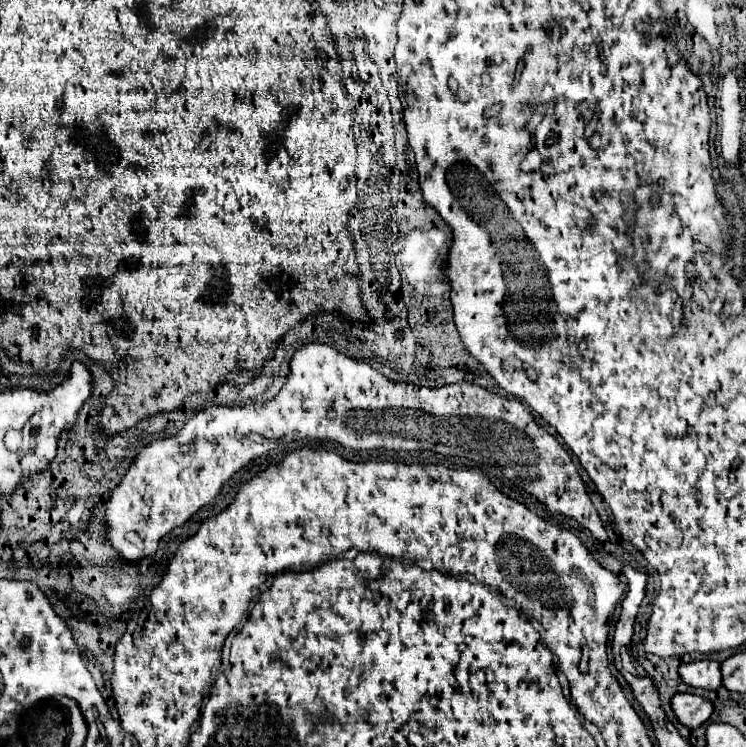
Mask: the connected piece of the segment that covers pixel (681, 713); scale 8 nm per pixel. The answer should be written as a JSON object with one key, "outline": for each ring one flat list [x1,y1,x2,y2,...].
{"outline":[[675,694,671,698,671,706,679,722,689,728,699,728,703,722,709,720,715,710,707,698,695,694]]}

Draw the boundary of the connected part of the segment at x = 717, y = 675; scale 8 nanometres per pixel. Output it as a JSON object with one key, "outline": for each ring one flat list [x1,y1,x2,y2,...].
{"outline":[[699,660,699,662,681,664,679,674,685,684,705,690,717,690,723,680,717,660]]}

